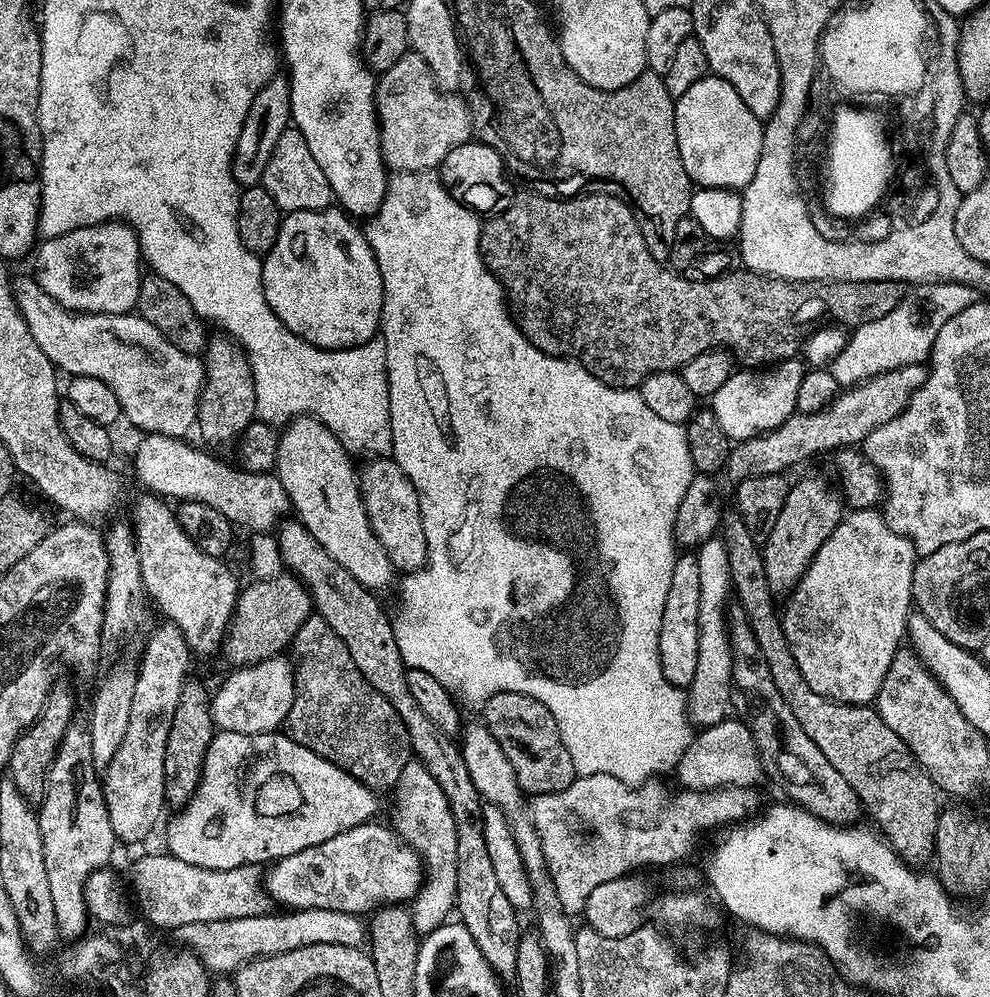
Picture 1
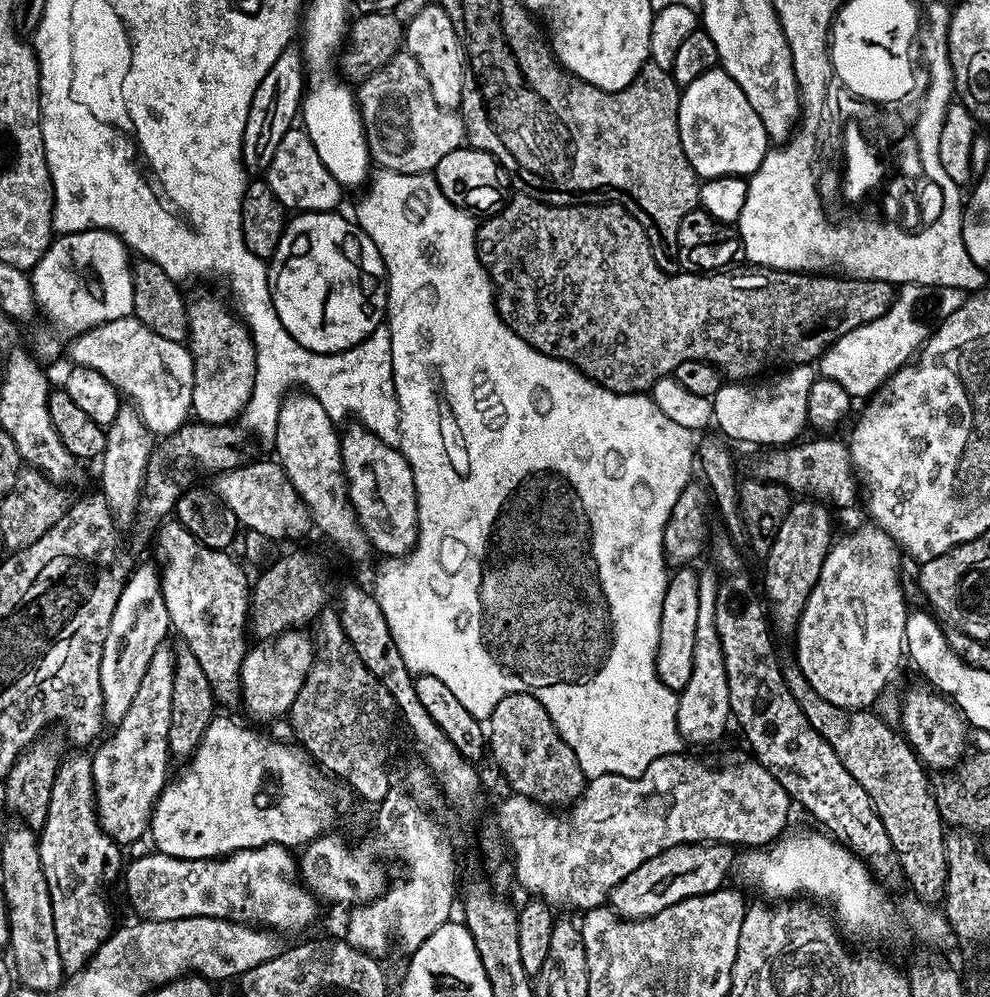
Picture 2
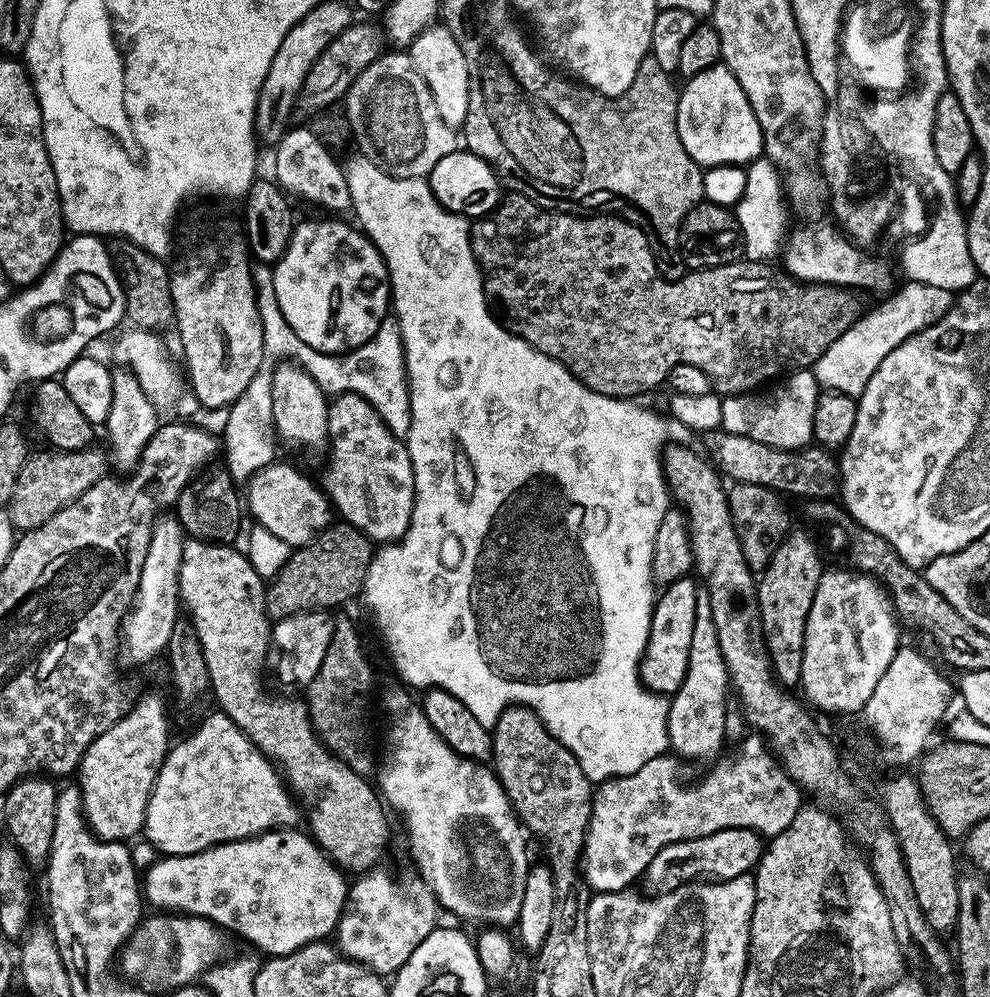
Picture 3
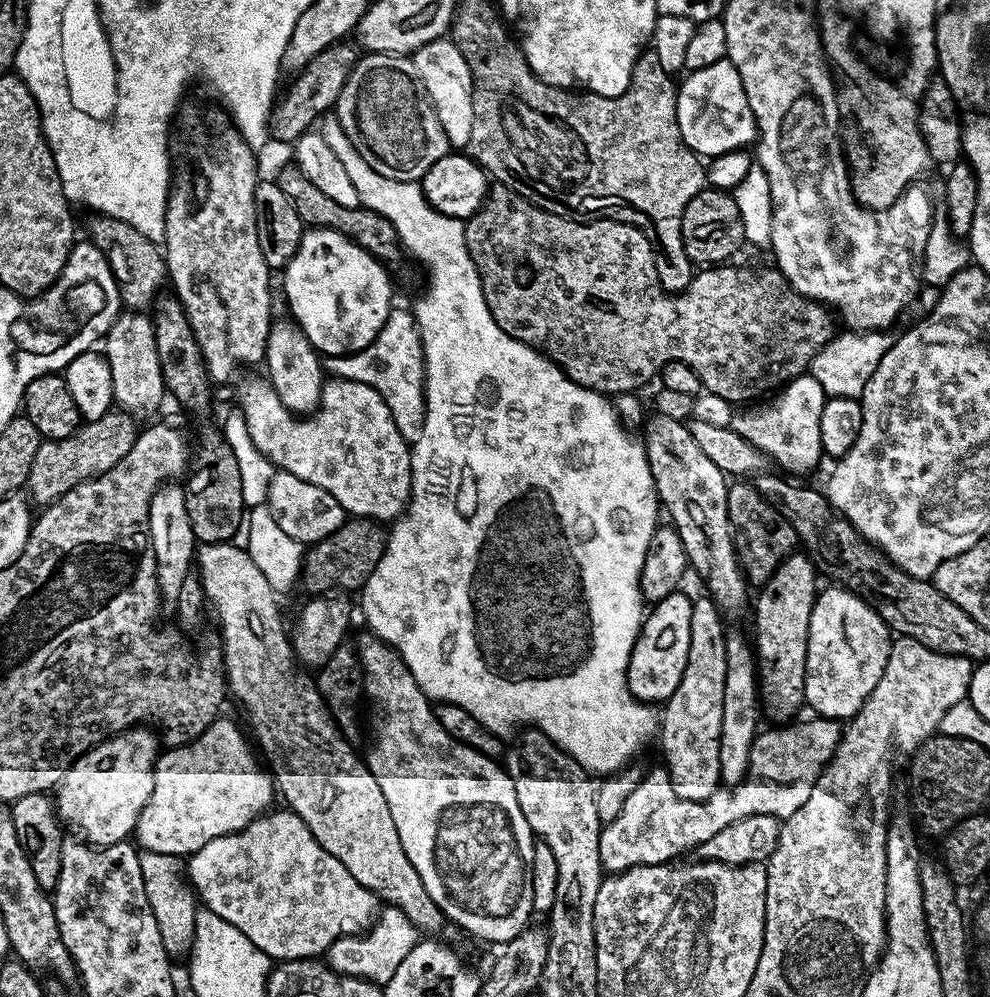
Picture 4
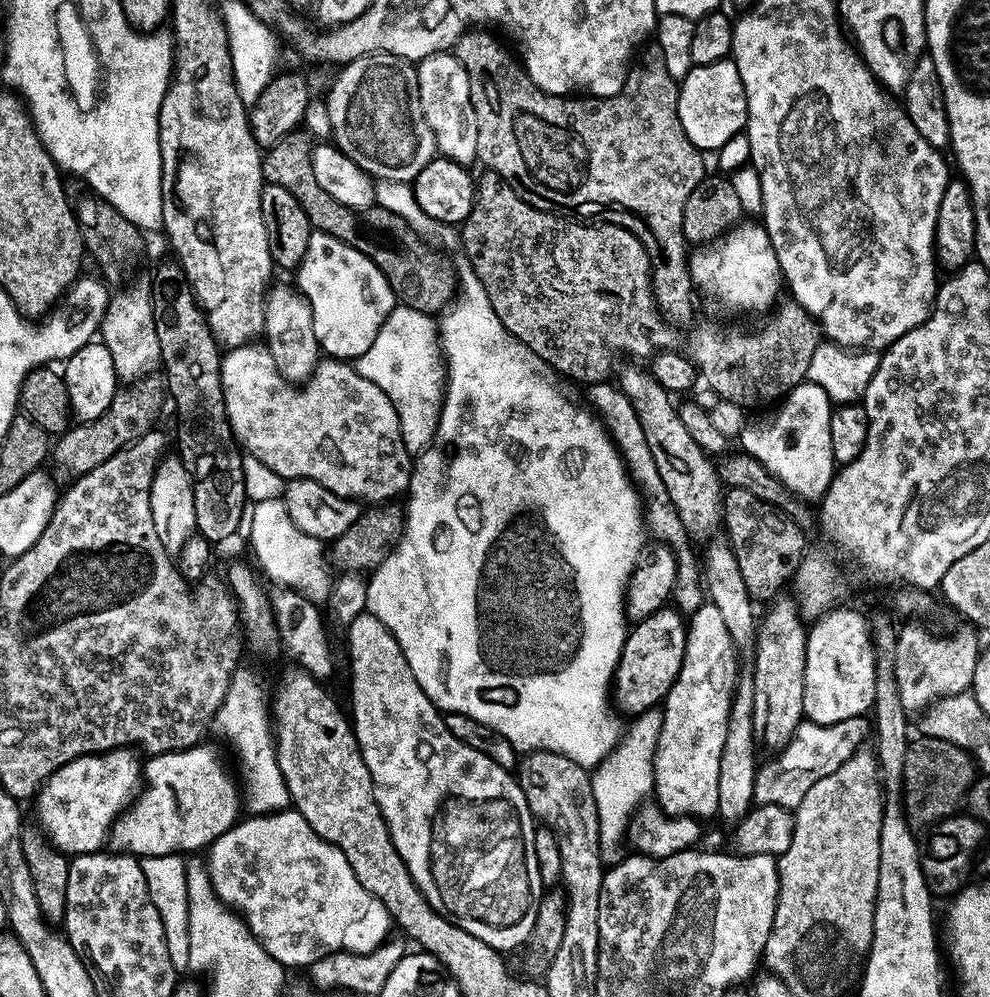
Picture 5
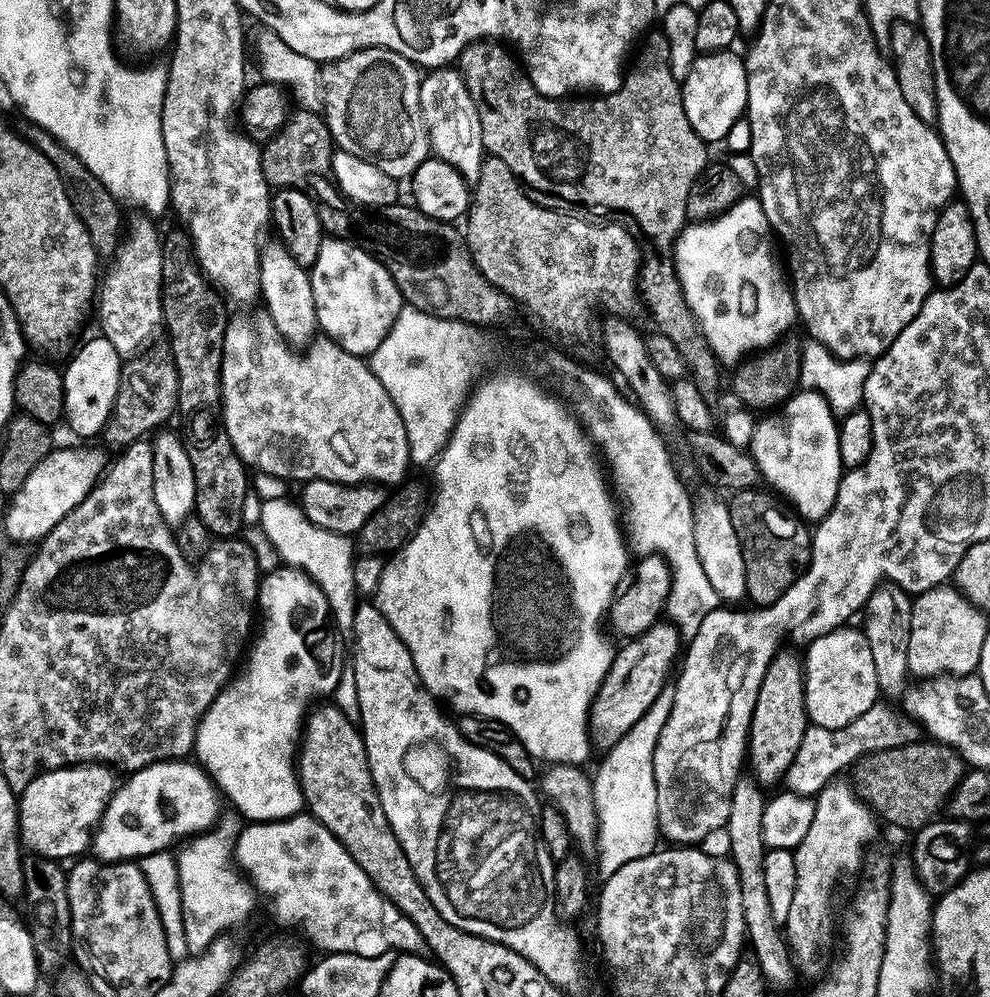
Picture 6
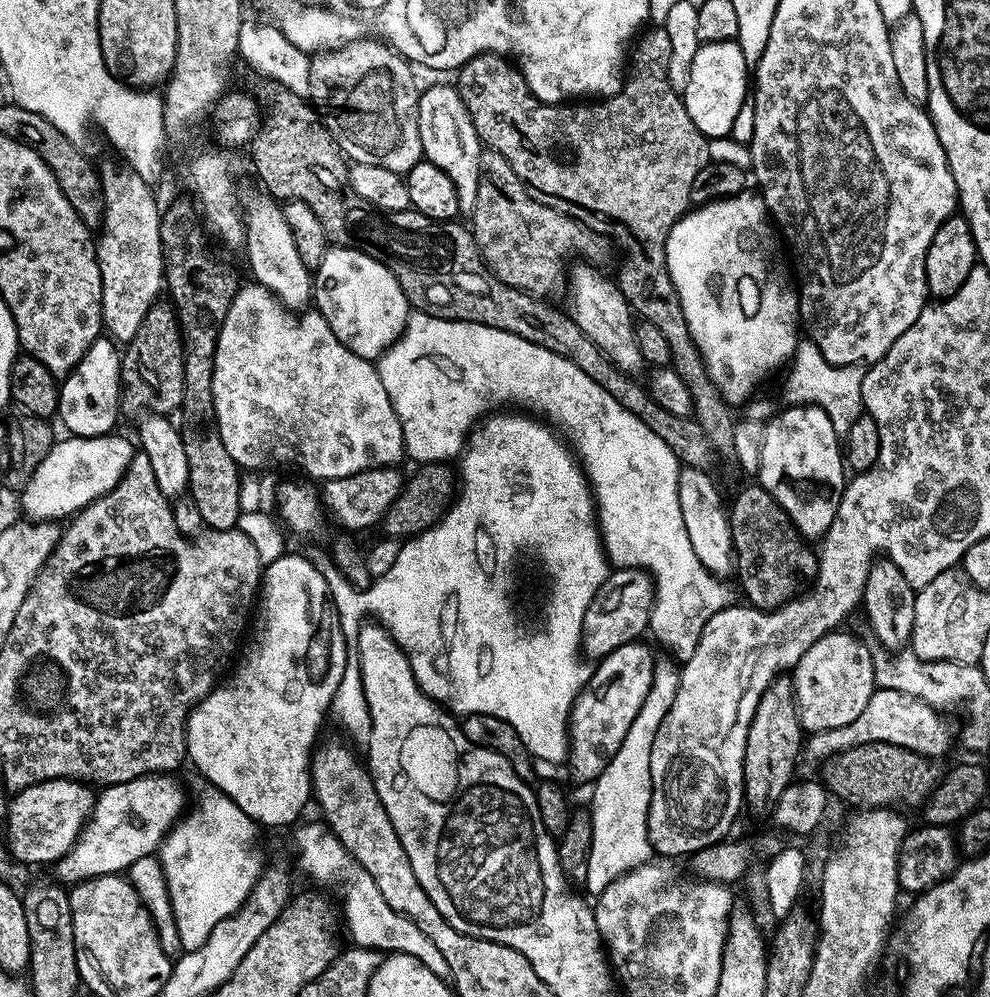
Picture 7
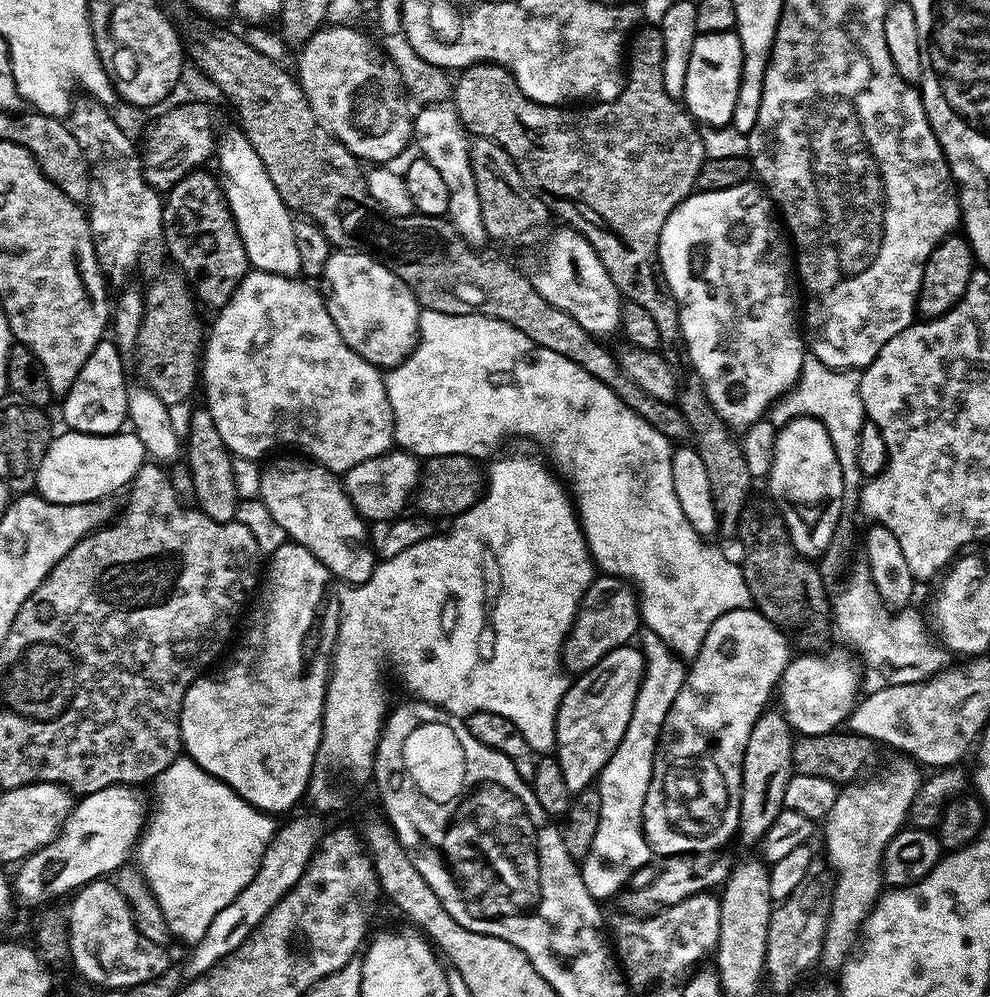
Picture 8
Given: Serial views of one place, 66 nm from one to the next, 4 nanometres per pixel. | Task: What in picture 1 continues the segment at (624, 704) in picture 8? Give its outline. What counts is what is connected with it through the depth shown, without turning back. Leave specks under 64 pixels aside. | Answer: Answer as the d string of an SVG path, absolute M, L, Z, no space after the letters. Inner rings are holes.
M677 555L676 565L670 574L670 590L666 590L666 606L662 606L662 626L658 634L658 654L666 682L670 682L675 688L685 690L694 682L694 670L698 670L698 593L698 562L695 555Z

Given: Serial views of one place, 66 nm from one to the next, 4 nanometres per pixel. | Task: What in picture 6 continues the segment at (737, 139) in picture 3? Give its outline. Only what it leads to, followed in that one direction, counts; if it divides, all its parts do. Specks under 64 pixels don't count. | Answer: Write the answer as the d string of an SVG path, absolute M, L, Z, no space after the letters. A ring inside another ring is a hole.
M729 50L697 55L690 74L682 82L686 118L690 118L690 126L705 142L723 142L730 134L730 126L742 119L748 106L748 75L743 59L734 53Z

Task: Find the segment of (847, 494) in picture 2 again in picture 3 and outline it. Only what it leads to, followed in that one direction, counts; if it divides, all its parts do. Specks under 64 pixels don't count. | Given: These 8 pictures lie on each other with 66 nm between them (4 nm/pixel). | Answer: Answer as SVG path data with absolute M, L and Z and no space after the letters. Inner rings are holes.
M723 430L707 433L706 440L709 452L707 455L711 463L729 481L766 486L785 497L800 496L804 500L831 500L837 495L840 487L840 466L837 457L829 449L819 446L807 446L799 451L780 449L755 441L754 438Z

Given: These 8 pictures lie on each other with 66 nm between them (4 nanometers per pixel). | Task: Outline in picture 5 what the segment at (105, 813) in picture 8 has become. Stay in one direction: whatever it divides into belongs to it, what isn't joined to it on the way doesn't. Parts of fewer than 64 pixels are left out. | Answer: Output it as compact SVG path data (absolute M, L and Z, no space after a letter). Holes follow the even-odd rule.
M201 742L185 752L153 756L143 765L142 791L112 823L110 844L115 851L137 858L196 854L199 848L207 849L236 824L242 812L237 781L224 773L219 754L206 745Z

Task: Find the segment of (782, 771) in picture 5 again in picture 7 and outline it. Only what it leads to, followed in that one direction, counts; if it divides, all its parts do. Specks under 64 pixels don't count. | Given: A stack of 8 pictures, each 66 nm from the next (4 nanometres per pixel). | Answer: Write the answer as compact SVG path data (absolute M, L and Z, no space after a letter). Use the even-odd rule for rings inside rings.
M877 688L870 702L866 702L866 710L854 718L846 726L838 726L834 730L822 730L811 733L802 748L802 756L806 761L823 762L835 756L837 752L845 752L848 748L862 746L870 742L886 742L894 746L902 746L906 750L914 750L929 758L940 758L940 755L952 744L952 732L943 720L941 713L931 704L922 702L905 692Z

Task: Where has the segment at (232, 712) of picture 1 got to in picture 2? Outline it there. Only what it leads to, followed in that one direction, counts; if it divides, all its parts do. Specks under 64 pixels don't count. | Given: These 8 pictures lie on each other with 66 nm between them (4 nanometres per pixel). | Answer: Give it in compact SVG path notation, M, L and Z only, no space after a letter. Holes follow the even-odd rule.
M304 630L286 631L265 644L253 643L240 667L240 700L245 710L256 720L276 720L279 716L287 717L294 706L294 698L298 698L298 690L302 690L302 682L306 682L306 674L310 674L310 666L315 657L316 646L313 637L309 633L307 636Z

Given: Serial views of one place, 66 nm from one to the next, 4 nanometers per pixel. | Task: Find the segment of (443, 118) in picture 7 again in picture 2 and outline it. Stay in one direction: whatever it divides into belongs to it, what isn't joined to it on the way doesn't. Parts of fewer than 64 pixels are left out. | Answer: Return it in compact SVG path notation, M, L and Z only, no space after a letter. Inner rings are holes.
M432 2L425 8L418 9L413 14L412 21L407 21L404 48L418 62L418 66L422 66L422 74L426 74L426 82L430 82L430 94L434 94L434 102L438 102L438 106L445 110L459 109L468 65L454 22L450 22L450 14L440 3Z

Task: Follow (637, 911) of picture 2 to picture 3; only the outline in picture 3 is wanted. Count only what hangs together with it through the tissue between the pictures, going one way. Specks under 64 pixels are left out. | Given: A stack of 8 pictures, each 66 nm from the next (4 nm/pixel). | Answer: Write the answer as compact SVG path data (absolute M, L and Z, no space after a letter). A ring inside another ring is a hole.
M727 828L714 834L674 842L658 850L658 854L648 864L646 880L657 884L657 889L669 892L683 884L700 882L705 878L713 881L747 876L759 864L765 847L765 837L749 828Z

